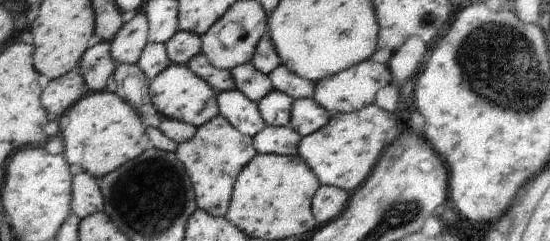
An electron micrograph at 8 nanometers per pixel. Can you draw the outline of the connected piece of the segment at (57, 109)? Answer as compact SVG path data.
M72 71L60 79L50 80L42 94L42 105L47 109L51 118L62 121L67 111L90 93L85 76L80 71Z

